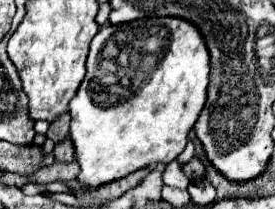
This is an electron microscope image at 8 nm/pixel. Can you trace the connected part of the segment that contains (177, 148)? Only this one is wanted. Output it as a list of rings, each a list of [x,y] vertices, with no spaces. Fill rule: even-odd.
[[[174,17],[156,19],[154,25],[166,27],[170,31],[170,47],[160,65],[156,65],[156,69],[150,73],[150,79],[138,87],[138,95],[132,95],[126,99],[126,103],[116,103],[114,107],[98,107],[98,103],[90,99],[90,84],[98,70],[105,42],[119,28],[104,25],[90,43],[86,76],[70,101],[70,139],[80,165],[76,179],[82,189],[96,189],[138,169],[174,161],[184,151],[188,133],[206,103],[210,55],[200,31],[192,23]]]

